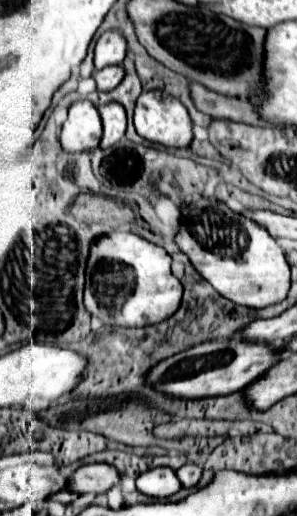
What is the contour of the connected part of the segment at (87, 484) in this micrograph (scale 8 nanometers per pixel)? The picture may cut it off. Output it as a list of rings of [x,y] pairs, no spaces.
[[[84,464],[70,474],[66,490],[74,494],[104,494],[120,480],[120,474],[108,464]]]

